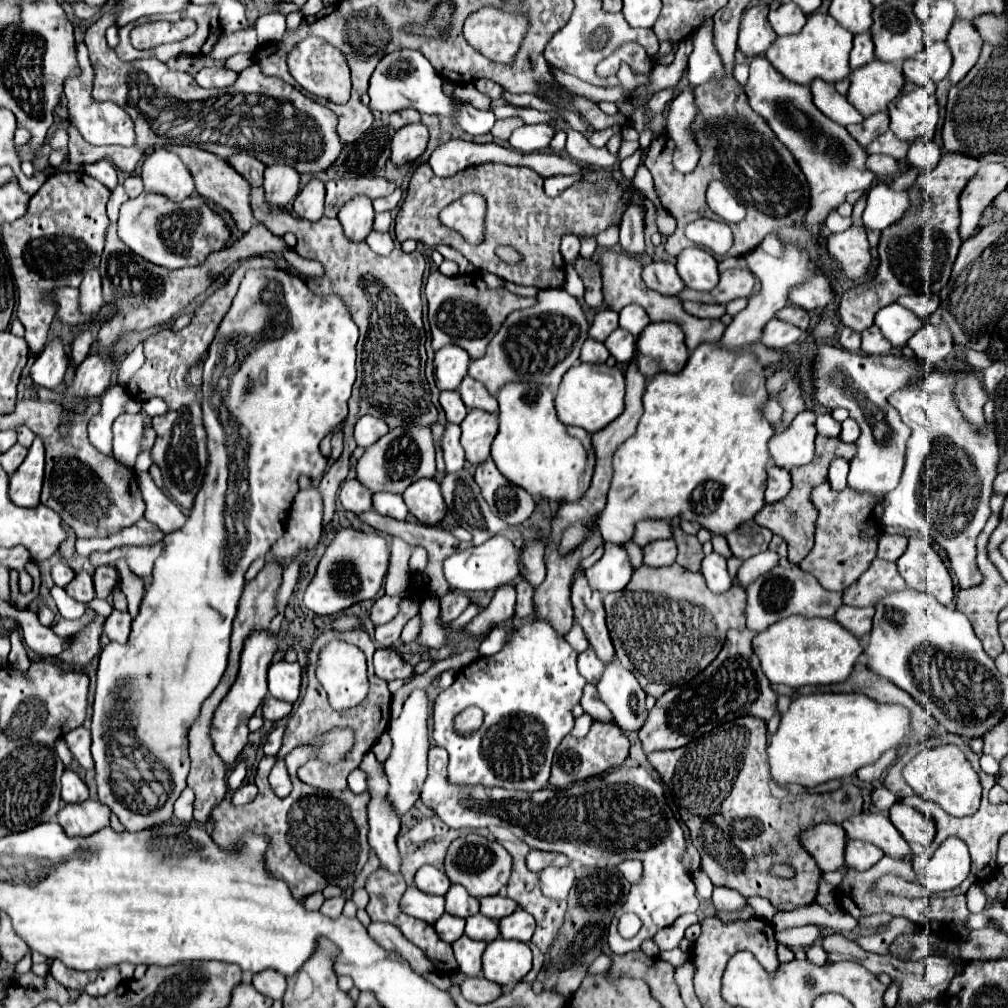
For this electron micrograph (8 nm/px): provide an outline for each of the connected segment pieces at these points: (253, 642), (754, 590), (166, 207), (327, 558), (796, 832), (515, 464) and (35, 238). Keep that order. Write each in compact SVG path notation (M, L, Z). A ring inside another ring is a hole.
M255 630L247 636L243 652L241 652L241 668L237 674L237 680L231 686L229 694L221 700L221 704L213 716L211 738L213 738L217 754L225 762L225 766L233 764L237 760L237 756L241 754L241 750L245 748L247 736L249 736L247 722L255 714L255 710L263 702L263 698L267 696L267 670L277 652L277 640L279 640L279 636L271 634L269 630Z
M775 566L767 574L761 574L757 580L745 586L747 592L747 628L765 630L773 622L779 622L787 616L801 614L805 618L833 618L837 608L843 604L839 592L825 590L809 572L803 572L799 566L783 568Z
M143 190L137 198L131 198L121 206L117 224L119 238L135 254L167 268L199 266L211 252L225 248L229 238L227 224L197 196L189 196L183 202L173 202L167 196Z
M341 528L331 540L331 544L325 548L317 572L305 590L303 602L311 612L319 616L339 614L357 602L375 598L387 576L387 570L389 570L389 554L383 536L365 534L353 528Z
M737 718L731 728L705 734L683 748L675 750L659 750L651 752L647 760L661 774L663 782L673 790L679 814L691 830L693 846L701 854L701 868L707 872L715 886L725 886L737 890L741 896L761 896L767 898L777 910L797 910L801 906L809 906L815 902L821 870L815 858L799 844L801 832L809 830L817 822L835 822L841 824L853 814L859 814L863 808L861 790L853 784L845 784L835 792L825 794L809 794L803 786L789 784L787 788L779 788L773 784L765 764L765 748L767 748L767 724L757 718ZM773 864L789 864L795 870L795 876L789 880L781 880L773 876L769 870Z
M509 382L499 394L499 434L493 440L491 458L497 468L523 486L531 496L569 502L577 500L589 488L591 476L587 472L587 454L581 442L567 434L565 424L557 418L553 392L535 382Z
M81 170L53 174L29 200L27 212L13 224L1 228L19 292L17 318L25 326L25 340L33 352L43 350L49 326L57 316L53 292L69 284L79 286L83 272L99 264L105 228L109 226L109 216L105 212L109 194L111 192L101 182Z

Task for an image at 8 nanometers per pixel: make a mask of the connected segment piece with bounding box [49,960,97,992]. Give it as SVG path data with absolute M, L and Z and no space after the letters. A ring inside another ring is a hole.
M53 960L49 972L53 974L53 978L63 984L69 990L77 990L81 992L89 982L93 982L97 978L97 972L79 972L79 970L71 970L67 968L61 960Z

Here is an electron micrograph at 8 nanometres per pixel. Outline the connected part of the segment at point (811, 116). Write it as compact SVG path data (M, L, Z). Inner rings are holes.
M755 56L749 64L749 82L745 86L749 96L749 104L755 112L769 112L769 126L777 134L777 138L791 150L799 168L803 170L809 186L811 186L811 210L809 210L809 224L817 224L817 232L831 208L837 208L845 202L845 194L853 190L869 190L875 176L865 168L867 152L849 136L843 126L837 126L827 116L821 116L817 108L813 108L809 86L795 84L781 74L767 62L765 56ZM819 136L825 136L831 144L823 150L817 148Z

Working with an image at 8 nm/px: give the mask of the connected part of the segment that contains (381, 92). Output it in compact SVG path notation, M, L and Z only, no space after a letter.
M397 50L387 54L375 68L369 84L371 108L379 112L395 112L403 108L415 108L423 114L443 114L451 116L457 104L441 90L441 76L435 72L431 62L417 50Z

